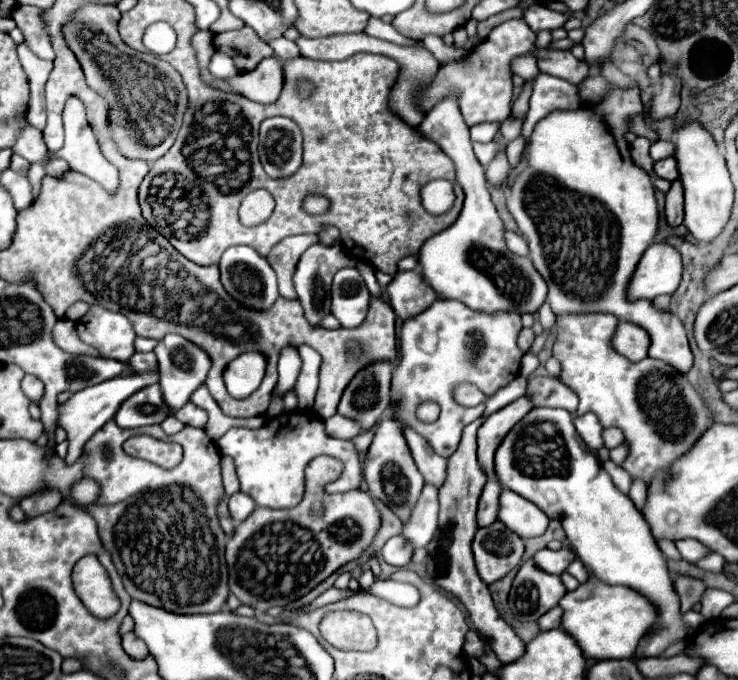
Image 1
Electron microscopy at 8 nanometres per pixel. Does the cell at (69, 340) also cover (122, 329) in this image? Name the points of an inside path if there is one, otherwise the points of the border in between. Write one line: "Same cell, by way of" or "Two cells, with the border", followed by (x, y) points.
Two cells, with the border (76, 323), (76, 328), (78, 334), (80, 335), (80, 338), (86, 344), (96, 347), (100, 351), (101, 357)

